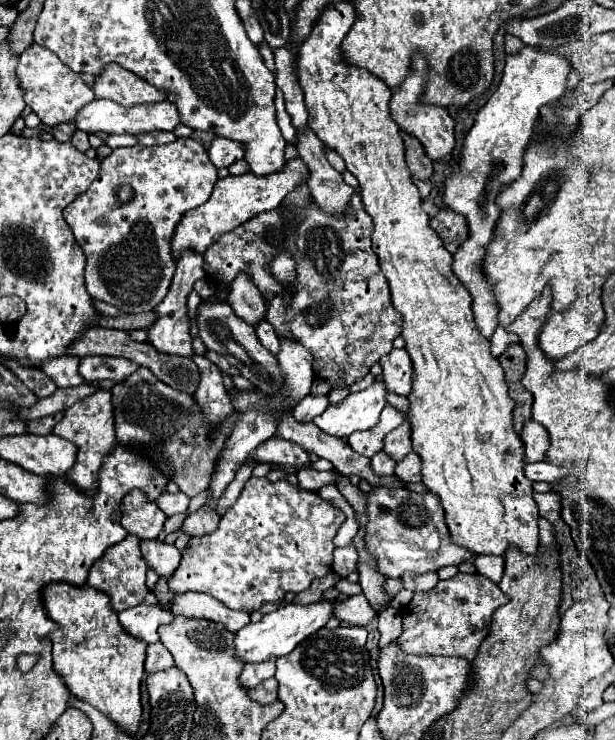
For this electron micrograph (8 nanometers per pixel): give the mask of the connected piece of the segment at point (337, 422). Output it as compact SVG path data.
M375 381L371 387L359 393L351 393L339 405L329 405L323 415L319 415L313 423L325 431L327 435L345 439L355 431L371 429L381 409L387 405L385 401L387 387L383 381Z

